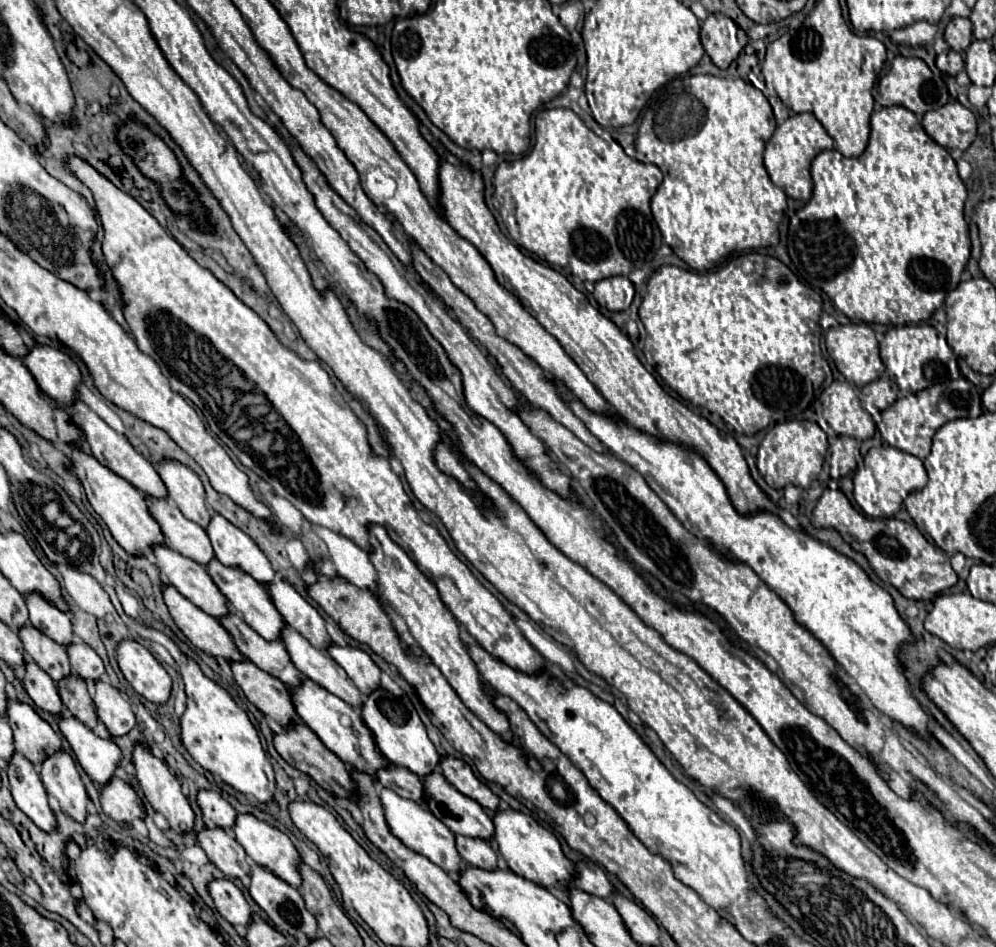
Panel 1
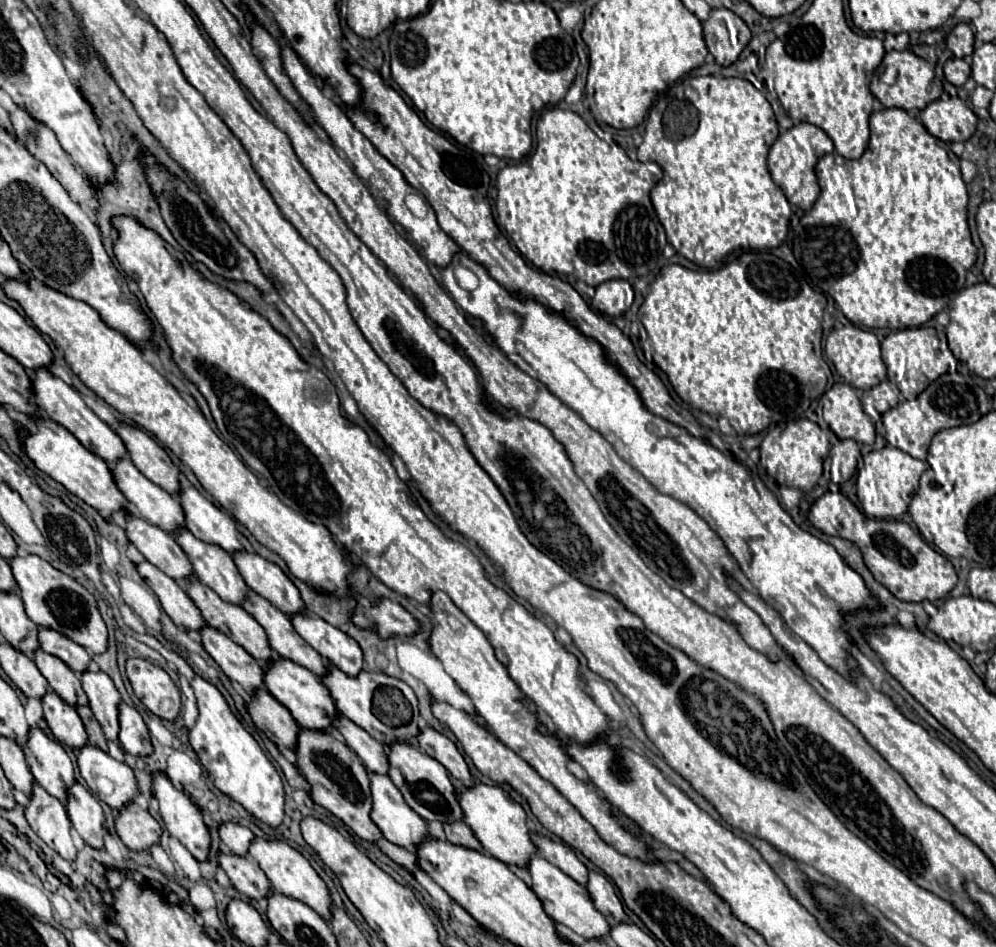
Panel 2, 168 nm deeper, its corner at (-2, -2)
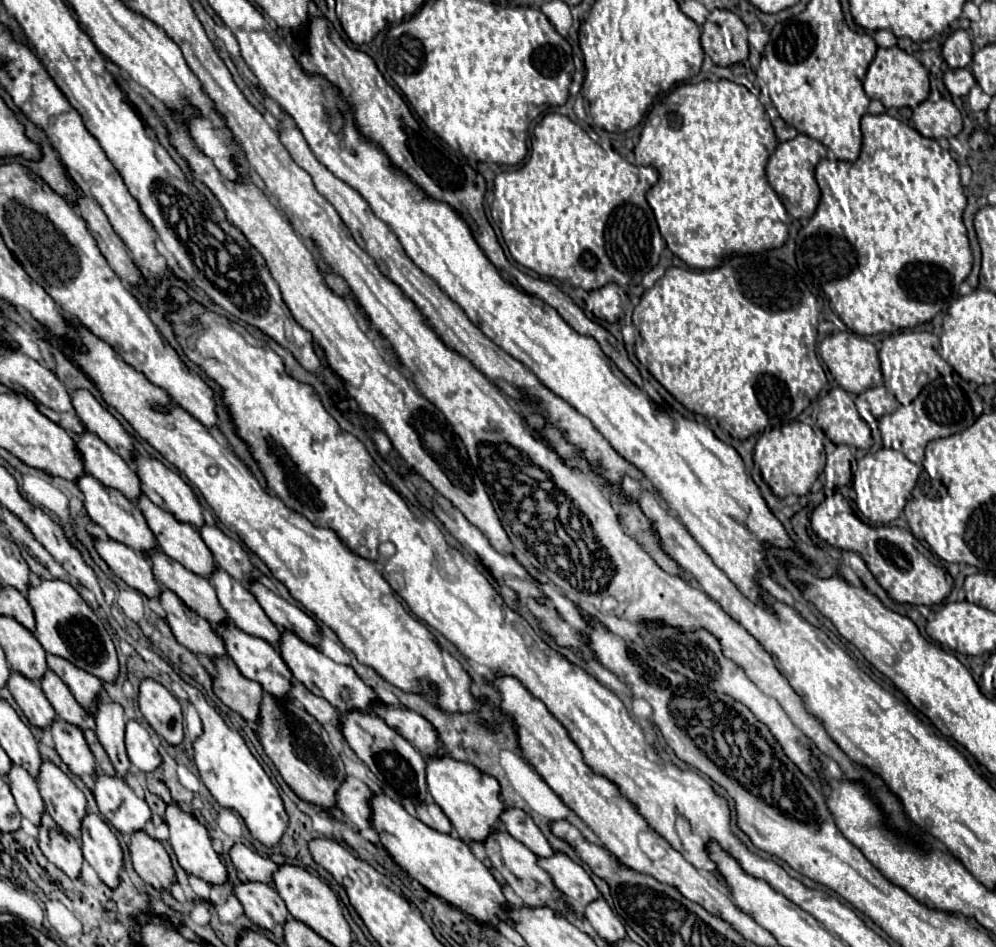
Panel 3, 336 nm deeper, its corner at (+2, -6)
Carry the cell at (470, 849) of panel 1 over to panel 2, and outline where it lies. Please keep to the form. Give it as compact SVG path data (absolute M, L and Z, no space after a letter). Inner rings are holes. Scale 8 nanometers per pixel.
M457 820L455 824L443 824L443 830L445 830L445 836L447 836L449 842L459 844L459 846L467 846L467 848L475 848L475 850L483 852L481 844L475 840L471 828L463 820Z

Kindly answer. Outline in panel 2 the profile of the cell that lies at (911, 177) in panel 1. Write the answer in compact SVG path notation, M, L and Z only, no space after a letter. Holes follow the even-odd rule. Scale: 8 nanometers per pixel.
M885 108L881 112L873 112L869 118L871 124L871 140L865 150L865 154L857 160L845 160L839 154L827 154L817 162L817 178L821 186L821 194L813 208L801 218L803 232L799 234L799 244L801 244L801 262L811 278L813 286L827 292L833 296L833 300L838 309L845 315L855 326L865 326L865 328L891 328L891 330L901 330L901 328L915 328L931 320L937 312L941 312L965 286L965 276L975 264L975 254L977 248L971 242L971 232L967 221L968 191L961 170L959 170L959 158L951 152L949 144L931 136L925 126L909 116L901 108Z

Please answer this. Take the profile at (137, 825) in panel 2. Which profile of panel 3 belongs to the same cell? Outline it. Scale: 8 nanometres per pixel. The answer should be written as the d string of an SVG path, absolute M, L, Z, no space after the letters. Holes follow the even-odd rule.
M137 830L131 834L129 856L135 872L151 886L167 890L171 880L175 880L167 850L159 840L151 838L147 832Z

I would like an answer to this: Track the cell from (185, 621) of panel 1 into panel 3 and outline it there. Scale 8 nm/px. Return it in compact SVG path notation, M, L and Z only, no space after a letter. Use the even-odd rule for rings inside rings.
M95 538L95 546L97 546L97 552L101 554L101 558L109 564L109 568L121 580L125 580L131 588L137 588L139 592L143 592L147 598L159 600L161 586L153 576L151 562L143 554L139 554L139 552L131 550L129 546L115 542L115 540L103 542L103 540Z

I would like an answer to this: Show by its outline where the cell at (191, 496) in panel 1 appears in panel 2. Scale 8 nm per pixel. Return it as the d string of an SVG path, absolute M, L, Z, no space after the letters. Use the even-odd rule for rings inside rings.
M117 422L117 426L113 430L123 440L125 448L127 448L127 456L139 468L139 472L143 472L151 482L155 482L169 494L177 496L179 486L181 486L179 468L171 462L167 452L153 438L149 438L143 430L139 430L135 426Z

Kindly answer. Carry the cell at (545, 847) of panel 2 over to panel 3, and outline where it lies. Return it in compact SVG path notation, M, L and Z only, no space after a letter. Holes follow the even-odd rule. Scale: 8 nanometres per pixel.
M505 808L501 822L505 826L505 830L519 840L521 844L525 844L531 852L535 852L541 858L553 856L553 848L549 846L547 838L541 834L541 830L533 824L533 820L519 808Z

